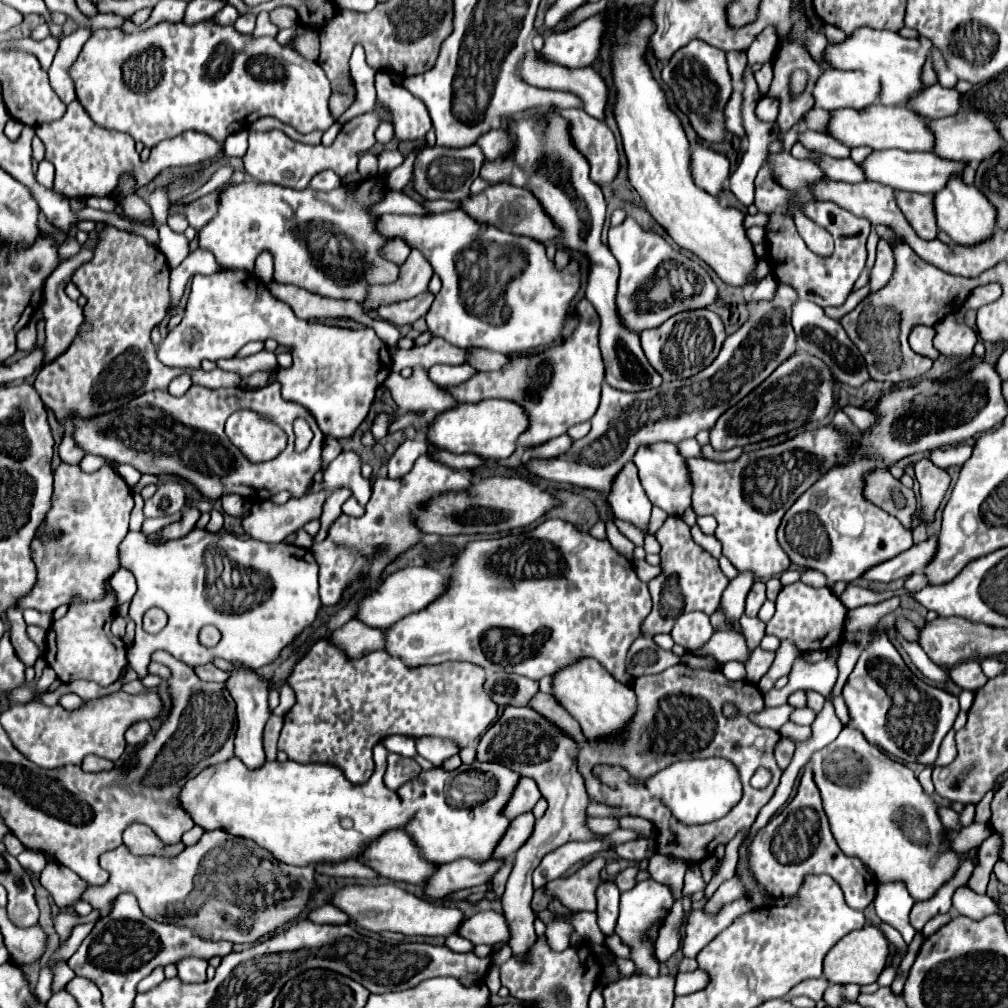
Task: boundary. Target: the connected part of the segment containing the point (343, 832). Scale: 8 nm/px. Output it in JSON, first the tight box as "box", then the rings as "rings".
{"box":[180,744,416,866],"rings":[[[376,744],[376,750],[374,750],[374,758],[376,758],[376,770],[372,774],[372,778],[364,784],[350,784],[344,774],[340,770],[336,770],[334,766],[326,766],[326,764],[300,764],[300,762],[292,762],[292,760],[286,760],[286,762],[266,762],[262,764],[260,768],[246,768],[244,762],[240,758],[230,758],[226,762],[220,762],[220,764],[214,764],[214,766],[208,766],[204,768],[196,778],[188,780],[182,790],[180,790],[180,802],[184,806],[184,810],[190,814],[190,818],[194,820],[196,826],[204,828],[206,832],[210,830],[224,830],[232,836],[240,836],[240,838],[248,838],[252,842],[256,842],[260,848],[266,848],[274,858],[278,858],[280,862],[284,864],[294,864],[294,866],[308,866],[310,862],[312,864],[318,864],[318,862],[340,862],[340,860],[346,860],[346,858],[356,858],[356,854],[362,850],[362,846],[366,846],[368,842],[376,840],[376,836],[392,830],[392,828],[402,828],[406,822],[408,822],[408,816],[412,816],[412,812],[416,812],[414,806],[406,806],[402,804],[402,800],[388,788],[384,788],[384,782],[382,782],[382,776],[384,776],[384,764],[386,764],[386,756],[388,756],[388,750],[382,746],[382,744]]]}

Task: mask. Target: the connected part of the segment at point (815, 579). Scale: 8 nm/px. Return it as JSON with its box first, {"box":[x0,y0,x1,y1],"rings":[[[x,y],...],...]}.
{"box":[800,570,826,588],"rings":[[[804,570],[800,574],[800,580],[808,586],[814,586],[814,588],[820,588],[820,586],[826,586],[826,580],[824,580],[824,574],[816,572],[816,570]]]}

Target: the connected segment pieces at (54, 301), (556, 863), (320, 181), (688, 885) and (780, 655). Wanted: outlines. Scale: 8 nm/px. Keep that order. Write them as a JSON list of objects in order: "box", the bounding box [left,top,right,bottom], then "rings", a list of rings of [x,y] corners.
[{"box":[42,248,94,364],"rings":[[[82,248],[76,256],[64,260],[52,274],[50,278],[46,280],[46,286],[44,286],[44,300],[42,300],[42,312],[44,312],[44,318],[46,318],[46,342],[42,346],[42,352],[44,352],[44,364],[56,360],[60,354],[64,354],[70,344],[80,336],[80,326],[84,324],[84,310],[78,306],[78,302],[70,300],[66,294],[64,294],[64,286],[70,282],[72,274],[76,272],[76,268],[80,268],[84,262],[92,260],[94,256],[94,248]]]},{"box":[534,842,600,888],"rings":[[[568,842],[560,848],[556,848],[556,852],[550,852],[548,856],[544,856],[544,860],[540,862],[540,866],[534,872],[534,888],[544,888],[550,880],[560,878],[572,864],[580,862],[580,860],[588,860],[594,854],[600,852],[600,844],[596,842]]]},{"box":[310,170,342,192],"rings":[[[324,170],[324,172],[320,172],[320,174],[310,182],[310,186],[312,186],[314,190],[322,190],[322,192],[330,192],[330,190],[338,188],[340,184],[342,184],[340,178],[338,178],[336,172],[332,172],[332,170]]]},{"box":[684,866,704,894],"rings":[[[692,866],[686,870],[686,880],[684,880],[684,894],[694,894],[704,888],[704,880],[700,880],[700,868]]]},{"box":[758,640,800,694],"rings":[[[784,640],[782,646],[780,646],[780,650],[776,652],[774,664],[772,664],[770,670],[766,672],[766,676],[762,676],[762,680],[758,682],[758,690],[760,690],[762,694],[766,694],[780,676],[788,676],[788,672],[790,672],[790,668],[792,668],[792,662],[794,662],[796,656],[800,656],[800,654],[798,654],[798,648],[796,648],[792,642]]]}]

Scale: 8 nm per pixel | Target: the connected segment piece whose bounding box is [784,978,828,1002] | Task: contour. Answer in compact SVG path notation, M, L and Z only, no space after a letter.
M824 978L804 980L804 982L800 982L798 986L794 986L794 988L784 996L784 1000L790 1002L794 996L808 996L808 998L812 998L814 1002L818 1002L818 1000L822 1000L826 988L828 988L828 982L826 982Z

